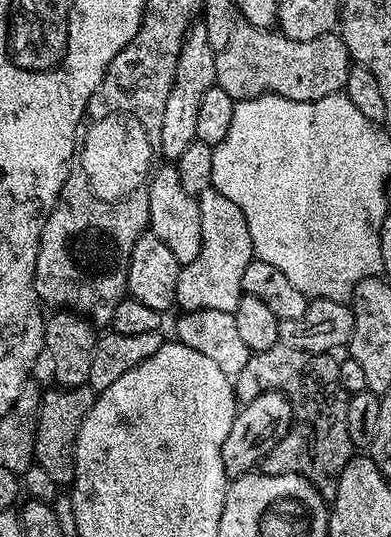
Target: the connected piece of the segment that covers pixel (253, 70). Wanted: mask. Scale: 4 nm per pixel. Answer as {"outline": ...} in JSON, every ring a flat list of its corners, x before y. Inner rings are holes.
{"outline":[[240,19,233,25,227,47,216,50,216,54,216,85,223,87,234,102,268,93,296,101,323,99,344,90,351,64,347,47,336,32,296,41,287,39,279,31,256,29]]}

